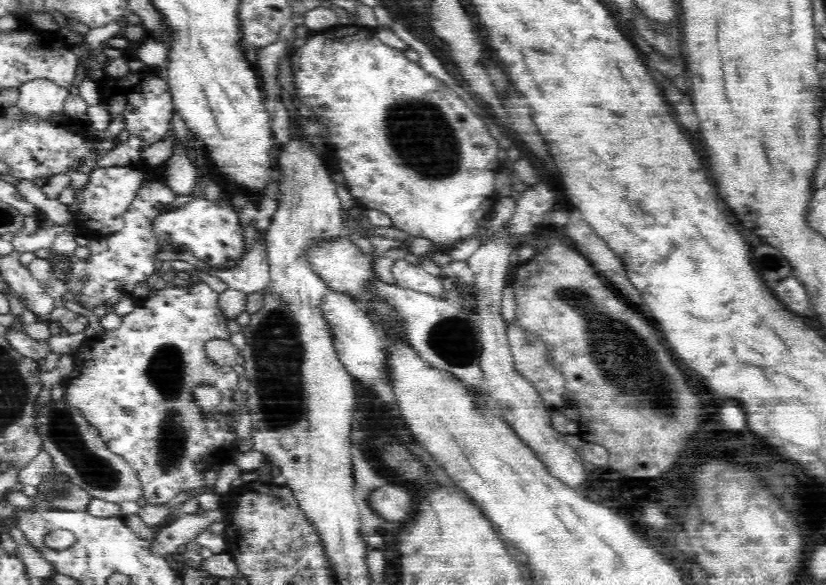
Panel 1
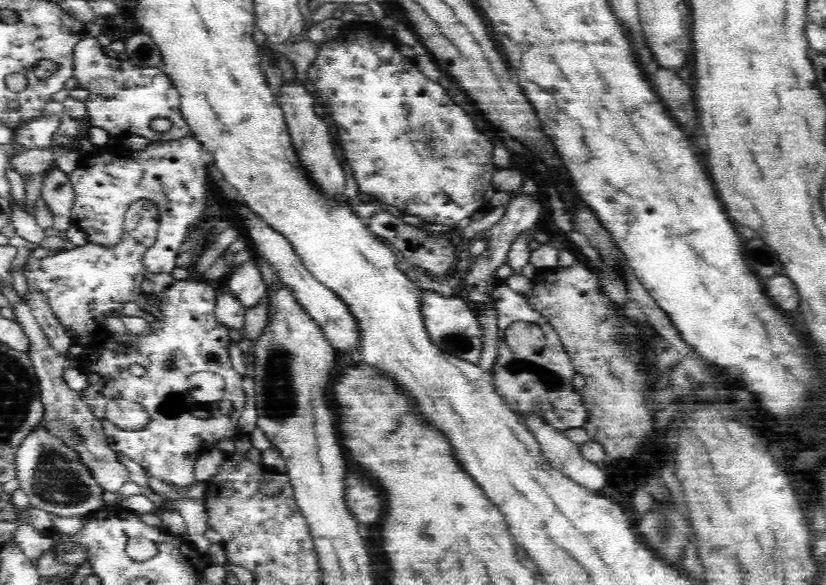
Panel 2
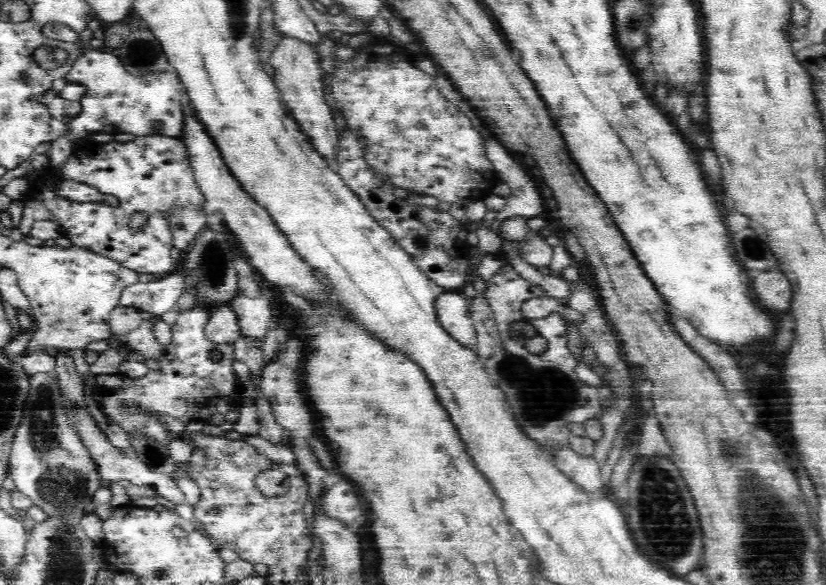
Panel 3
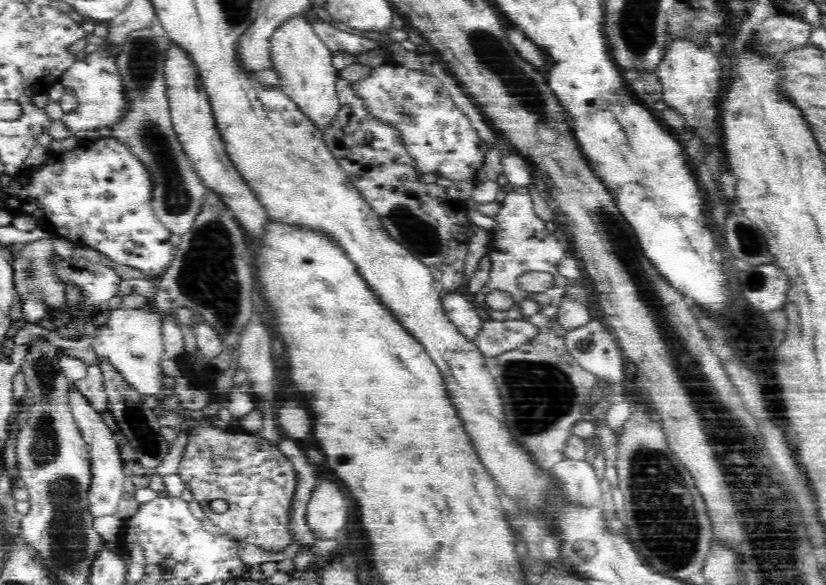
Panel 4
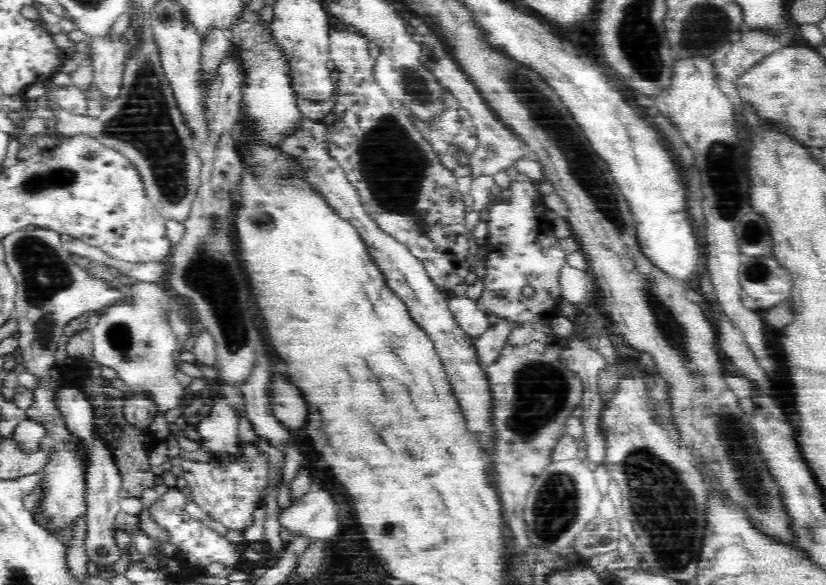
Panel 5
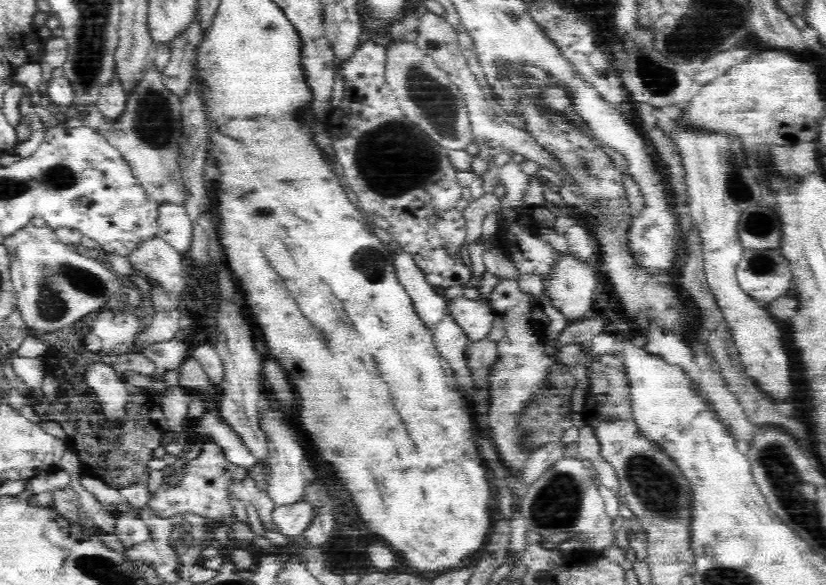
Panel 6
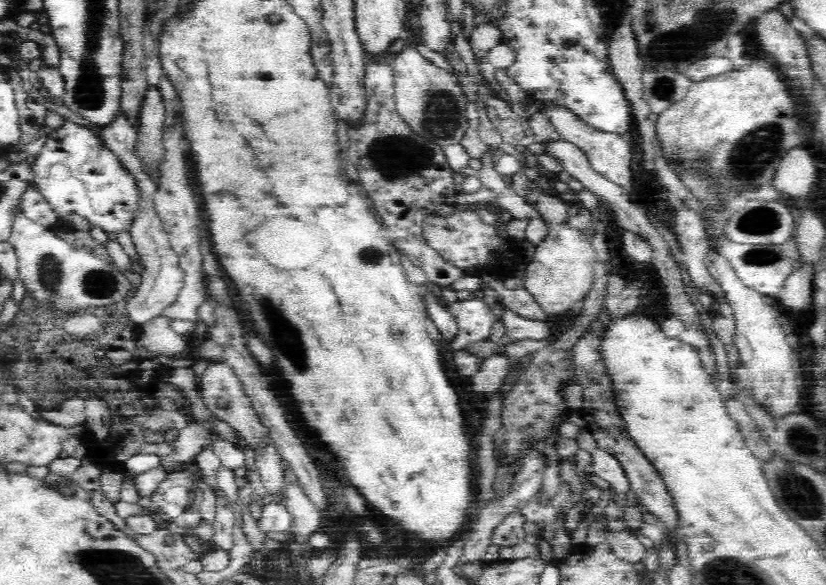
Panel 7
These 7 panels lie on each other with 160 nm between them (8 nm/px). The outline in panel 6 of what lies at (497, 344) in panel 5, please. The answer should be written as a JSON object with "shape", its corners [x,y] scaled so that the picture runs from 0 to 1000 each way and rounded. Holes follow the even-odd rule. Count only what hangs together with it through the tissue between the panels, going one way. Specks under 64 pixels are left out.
{"shape":[[[594,579],[568,588],[564,591],[564,598],[562,598],[564,631],[567,631],[567,638],[571,641],[573,648],[591,644],[598,619],[603,612],[602,586]]]}

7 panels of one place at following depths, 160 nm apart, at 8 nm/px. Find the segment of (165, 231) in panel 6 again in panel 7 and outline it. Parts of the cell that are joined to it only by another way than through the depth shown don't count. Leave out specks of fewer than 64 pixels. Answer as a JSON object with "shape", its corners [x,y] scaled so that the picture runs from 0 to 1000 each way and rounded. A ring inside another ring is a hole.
{"shape":[[[194,133],[190,150],[195,159],[196,176],[199,176],[200,202],[196,229],[199,260],[189,280],[192,323],[186,335],[186,344],[189,344],[189,362],[199,381],[206,422],[215,439],[215,456],[223,467],[220,492],[218,492],[213,513],[196,530],[195,540],[218,544],[230,549],[236,557],[245,549],[242,537],[240,537],[242,523],[253,509],[248,438],[254,436],[257,429],[254,427],[254,415],[247,402],[249,379],[243,359],[243,345],[241,345],[237,323],[230,308],[228,275],[225,274],[226,243],[220,232],[222,221],[218,219],[218,195],[215,195],[215,161],[211,157],[211,147],[201,133]]]}

